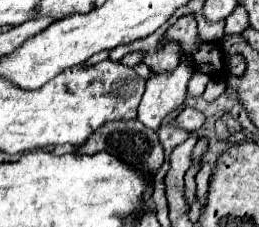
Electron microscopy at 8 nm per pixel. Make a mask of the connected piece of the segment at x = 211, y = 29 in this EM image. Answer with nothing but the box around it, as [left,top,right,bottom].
[197,16,225,38]

